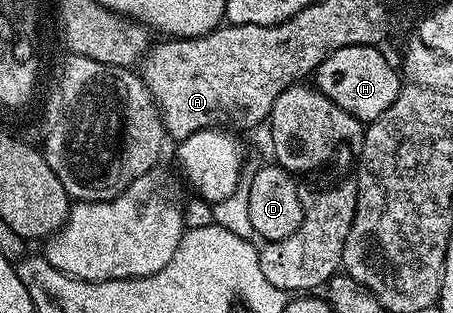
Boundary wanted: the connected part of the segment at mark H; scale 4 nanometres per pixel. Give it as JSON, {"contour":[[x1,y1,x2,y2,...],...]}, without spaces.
{"contour":[[354,45,333,51,320,63,313,74,314,84,326,97,333,99,337,107,349,111,358,121,376,121,397,99,401,88,401,73,387,62,382,48,373,45]]}

